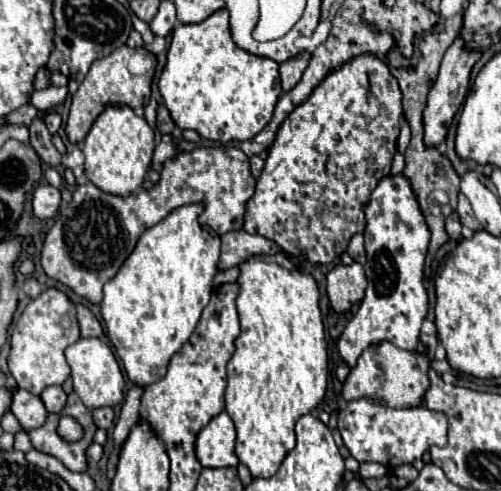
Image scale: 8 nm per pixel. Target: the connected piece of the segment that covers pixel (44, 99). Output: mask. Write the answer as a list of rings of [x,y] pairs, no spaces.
[[[50,86],[43,90],[35,90],[31,95],[31,104],[39,111],[52,110],[56,105],[62,103],[68,94],[67,86]]]

